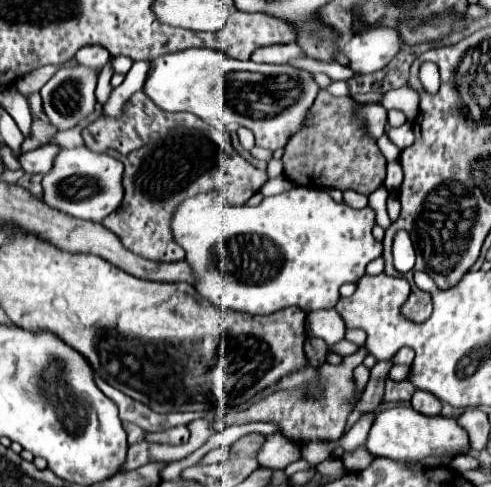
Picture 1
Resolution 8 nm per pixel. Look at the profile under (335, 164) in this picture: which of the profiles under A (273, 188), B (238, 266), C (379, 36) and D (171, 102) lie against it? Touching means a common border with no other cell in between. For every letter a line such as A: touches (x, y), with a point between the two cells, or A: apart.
A: touches (289, 179)
B: touches (310, 187)
C: apart
D: touches (306, 119)

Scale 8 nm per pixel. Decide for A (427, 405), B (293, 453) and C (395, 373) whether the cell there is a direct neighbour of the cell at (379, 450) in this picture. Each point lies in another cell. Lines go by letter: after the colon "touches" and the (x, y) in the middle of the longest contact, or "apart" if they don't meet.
A: touches (423, 414)
B: apart
C: apart

